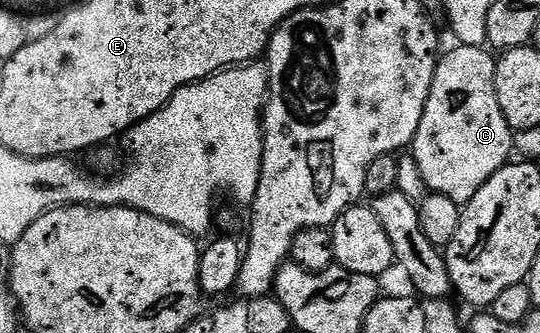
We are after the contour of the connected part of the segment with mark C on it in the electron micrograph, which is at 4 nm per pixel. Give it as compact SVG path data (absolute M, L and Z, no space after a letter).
M458 44L454 48L438 59L428 104L424 104L424 116L420 128L416 128L412 153L427 191L465 204L484 188L496 171L511 161L515 153L515 131L510 129L508 120L504 120L500 100L496 100L498 63L495 55L481 46Z

